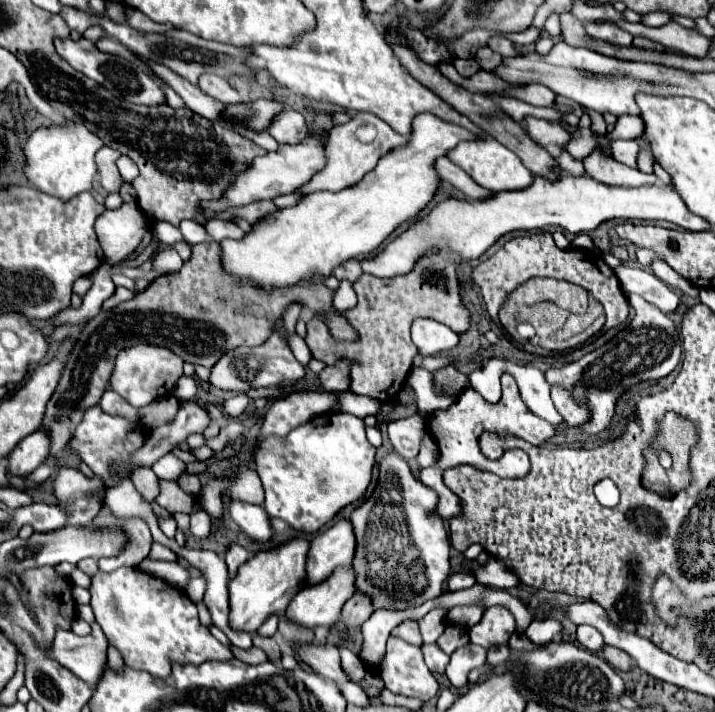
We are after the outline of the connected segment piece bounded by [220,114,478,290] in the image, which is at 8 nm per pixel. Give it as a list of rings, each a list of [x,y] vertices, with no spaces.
[[[432,114],[416,116],[408,144],[380,158],[378,166],[358,184],[340,192],[324,190],[306,194],[296,206],[266,216],[242,240],[222,240],[224,268],[238,280],[252,280],[254,286],[264,290],[330,276],[338,264],[370,254],[400,224],[424,210],[440,186],[440,176],[434,168],[436,160],[456,148],[458,142],[476,138],[476,134],[462,126],[444,122]]]

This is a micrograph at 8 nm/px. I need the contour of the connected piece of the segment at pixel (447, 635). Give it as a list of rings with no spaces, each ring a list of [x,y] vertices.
[[[447,625],[442,636],[437,640],[438,646],[448,655],[460,646],[465,646],[470,642],[468,632],[458,626]]]

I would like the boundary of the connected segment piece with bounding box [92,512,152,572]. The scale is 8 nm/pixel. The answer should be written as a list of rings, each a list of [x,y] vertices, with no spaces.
[[[104,512],[96,516],[96,524],[92,524],[92,528],[110,528],[110,526],[124,528],[124,532],[128,532],[128,548],[124,548],[120,556],[98,560],[98,568],[102,572],[114,572],[120,566],[138,566],[148,556],[152,544],[148,524],[140,518],[114,518],[112,514]]]

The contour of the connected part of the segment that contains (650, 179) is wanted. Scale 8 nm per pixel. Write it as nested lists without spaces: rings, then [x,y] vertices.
[[[598,148],[584,158],[584,166],[590,178],[608,186],[652,186],[658,182],[656,174],[644,174],[628,168],[610,156],[604,156]]]

